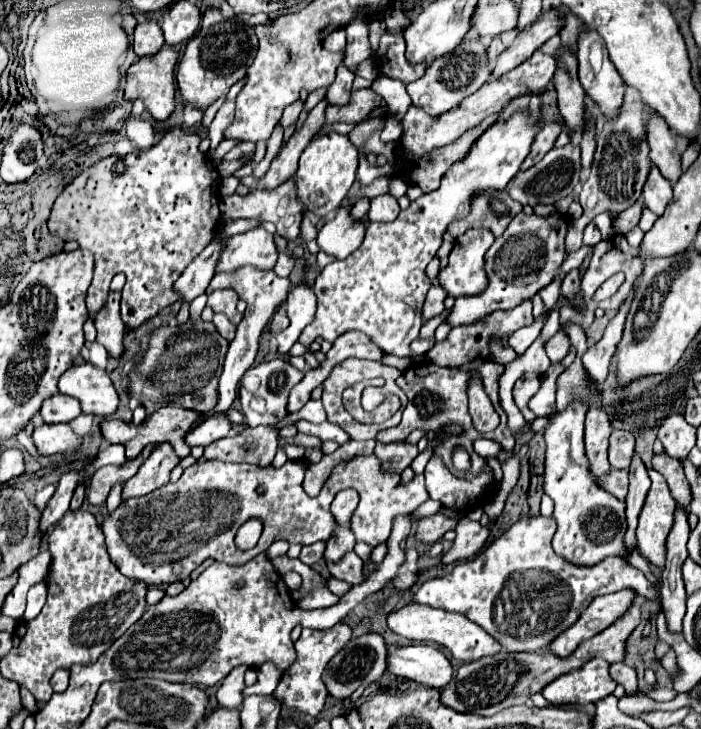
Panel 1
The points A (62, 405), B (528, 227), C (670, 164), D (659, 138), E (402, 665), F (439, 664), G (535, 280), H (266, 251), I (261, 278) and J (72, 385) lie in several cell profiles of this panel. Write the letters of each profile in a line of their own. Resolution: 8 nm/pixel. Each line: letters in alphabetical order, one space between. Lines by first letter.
A
B G
C D
E F
H
I
J

